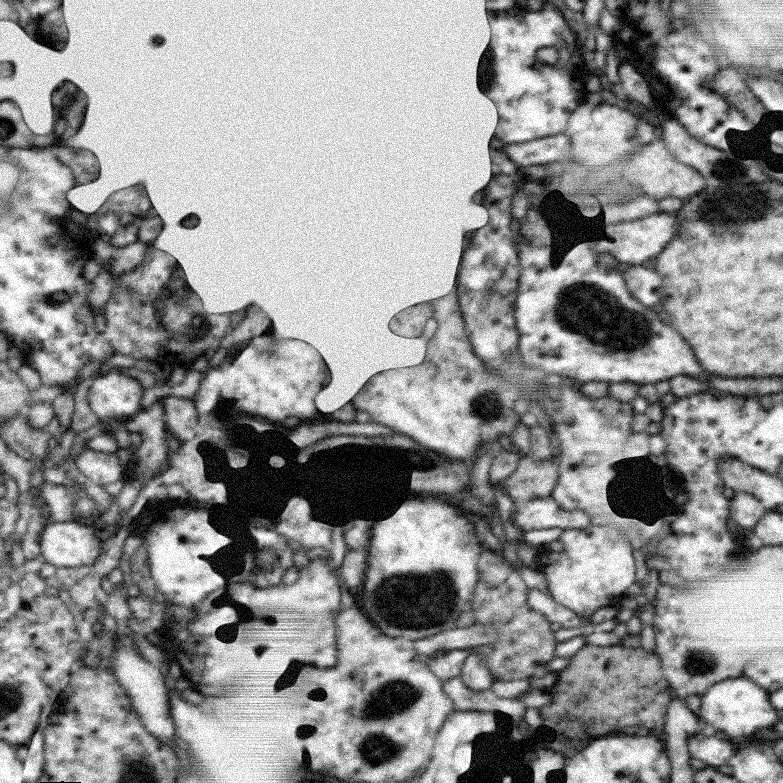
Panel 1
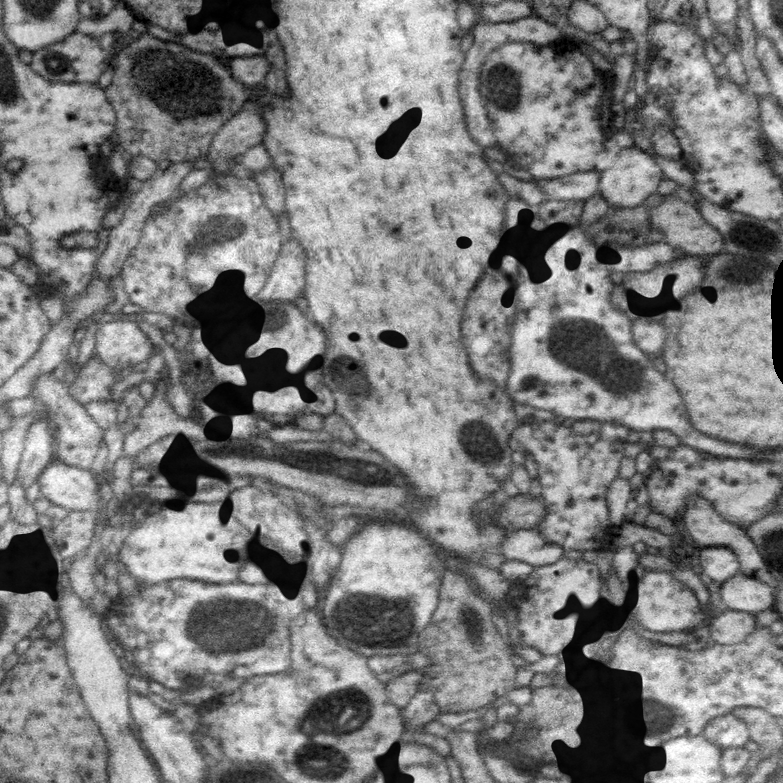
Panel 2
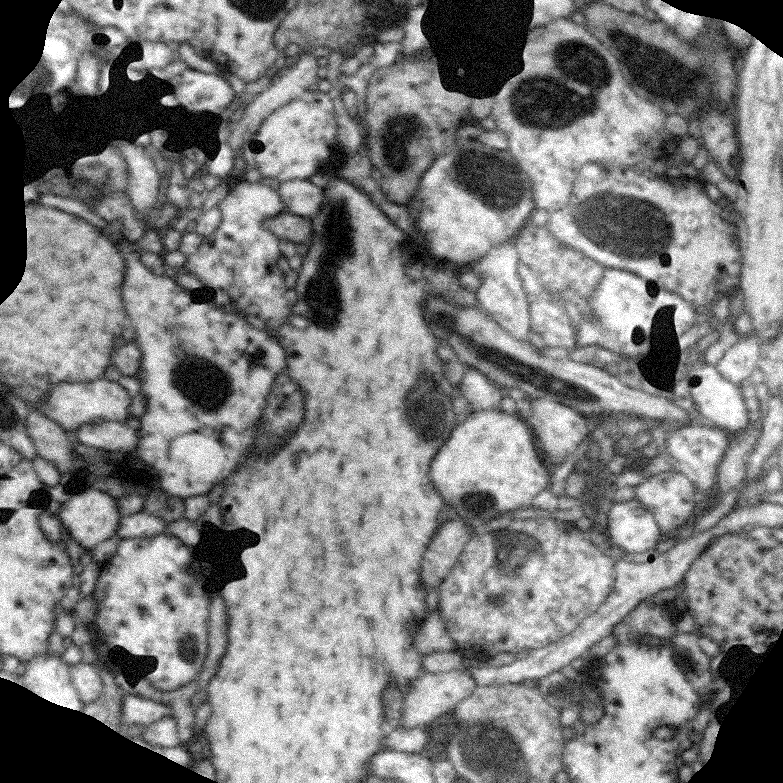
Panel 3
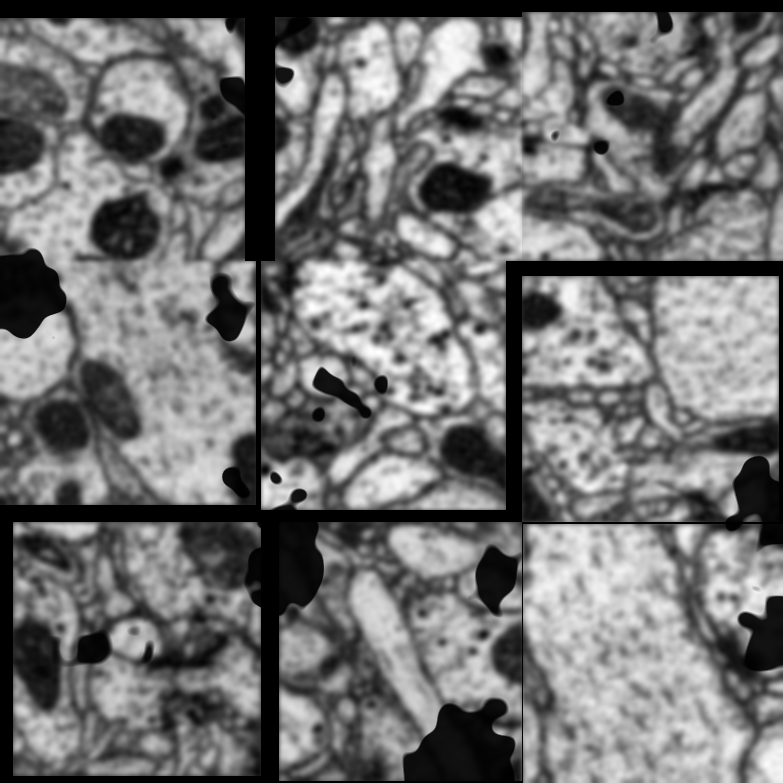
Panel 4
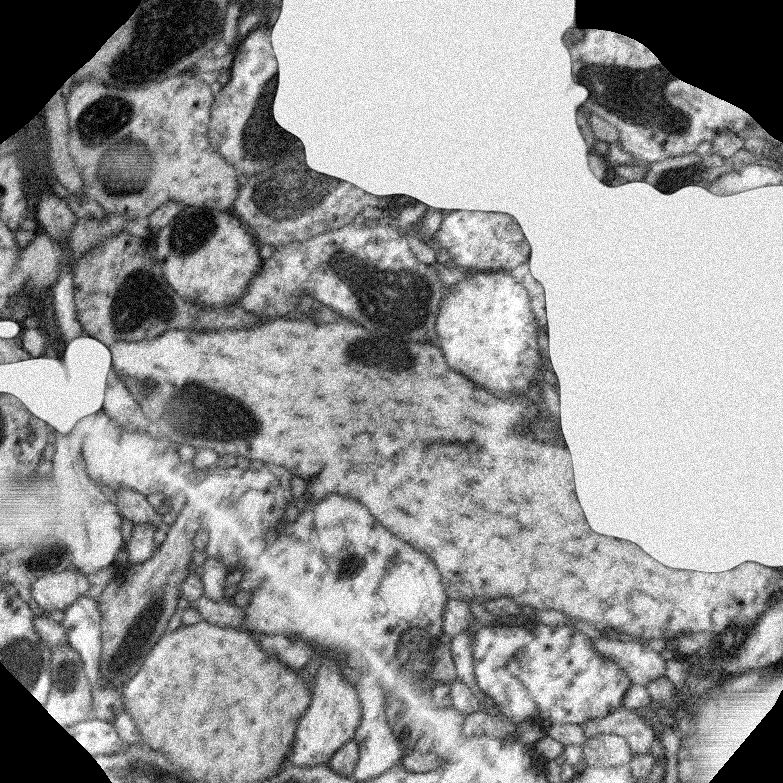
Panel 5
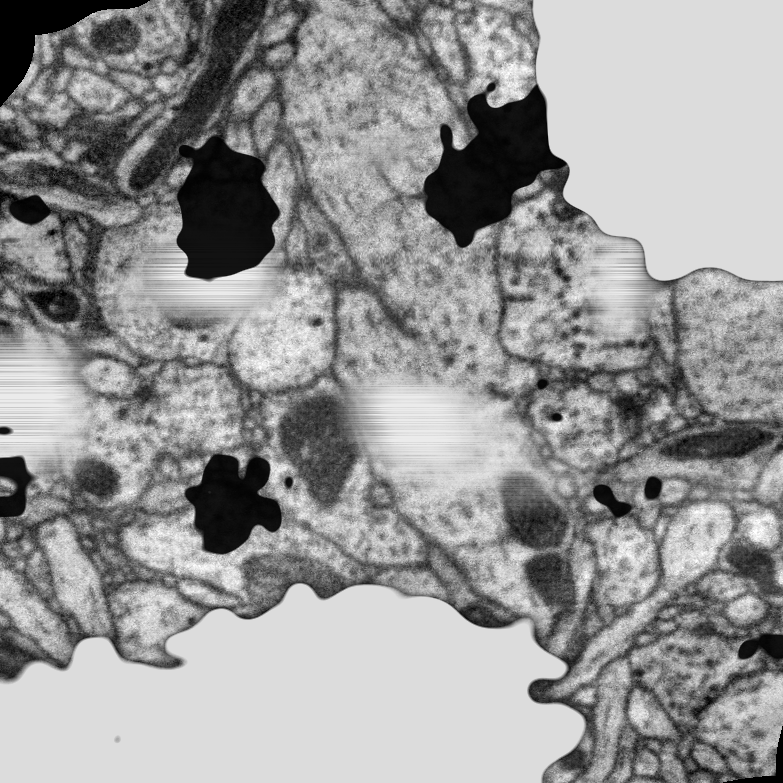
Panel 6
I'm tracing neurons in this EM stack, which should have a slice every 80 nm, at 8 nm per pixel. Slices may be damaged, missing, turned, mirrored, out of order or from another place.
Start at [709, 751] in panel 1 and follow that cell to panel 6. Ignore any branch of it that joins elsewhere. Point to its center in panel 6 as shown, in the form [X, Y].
[644, 713]

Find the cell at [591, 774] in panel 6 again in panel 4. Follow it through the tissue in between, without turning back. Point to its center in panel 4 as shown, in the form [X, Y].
[378, 163]

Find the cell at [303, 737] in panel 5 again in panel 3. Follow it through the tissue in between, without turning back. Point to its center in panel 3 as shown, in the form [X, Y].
[71, 405]

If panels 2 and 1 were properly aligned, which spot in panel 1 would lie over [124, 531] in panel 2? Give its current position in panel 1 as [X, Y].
[154, 549]

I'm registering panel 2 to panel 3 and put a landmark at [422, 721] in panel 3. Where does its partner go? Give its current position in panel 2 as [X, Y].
[255, 90]

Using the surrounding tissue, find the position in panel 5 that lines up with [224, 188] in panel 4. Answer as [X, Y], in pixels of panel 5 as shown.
[97, 271]

